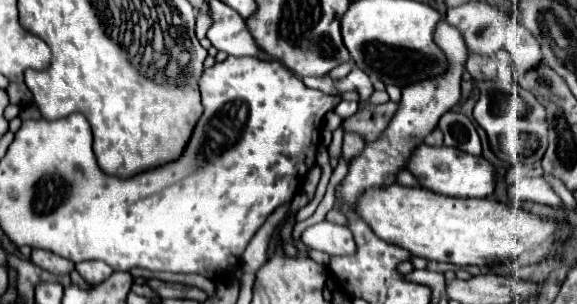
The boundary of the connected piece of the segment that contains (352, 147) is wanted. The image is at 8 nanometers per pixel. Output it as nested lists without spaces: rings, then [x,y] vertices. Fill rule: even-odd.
[[[344,134],[342,154],[344,154],[346,164],[350,164],[356,156],[360,156],[362,150],[364,150],[364,140],[360,136],[356,136],[356,134]]]

